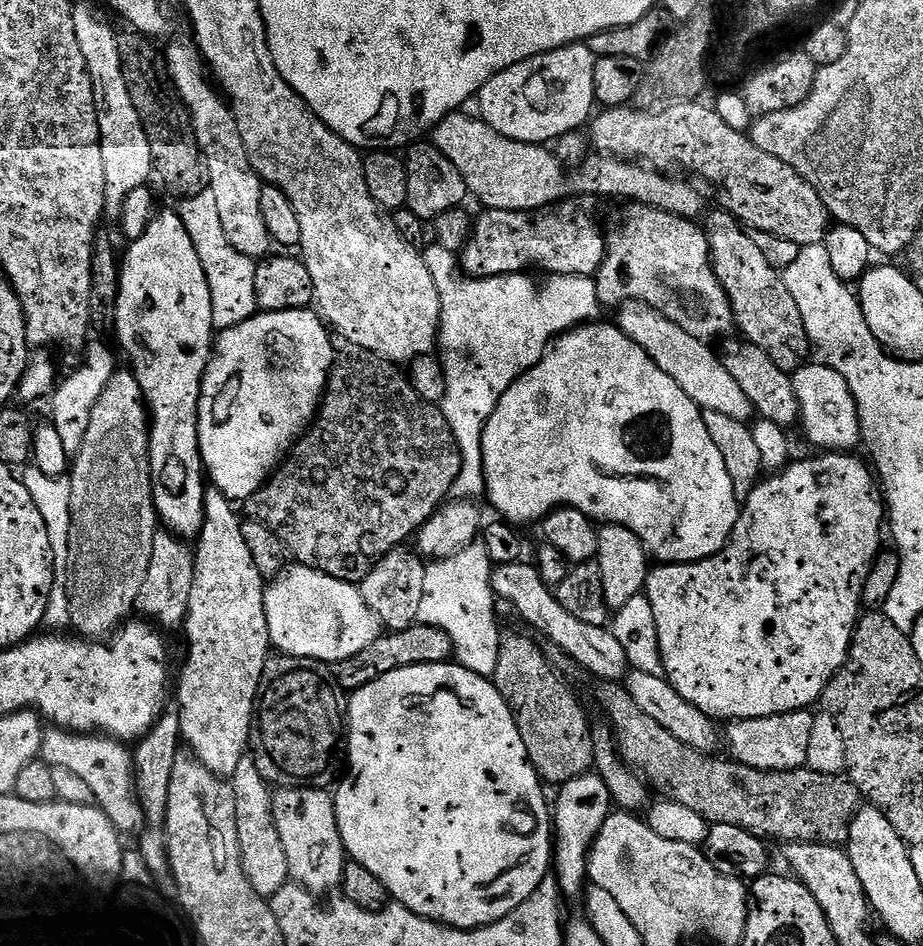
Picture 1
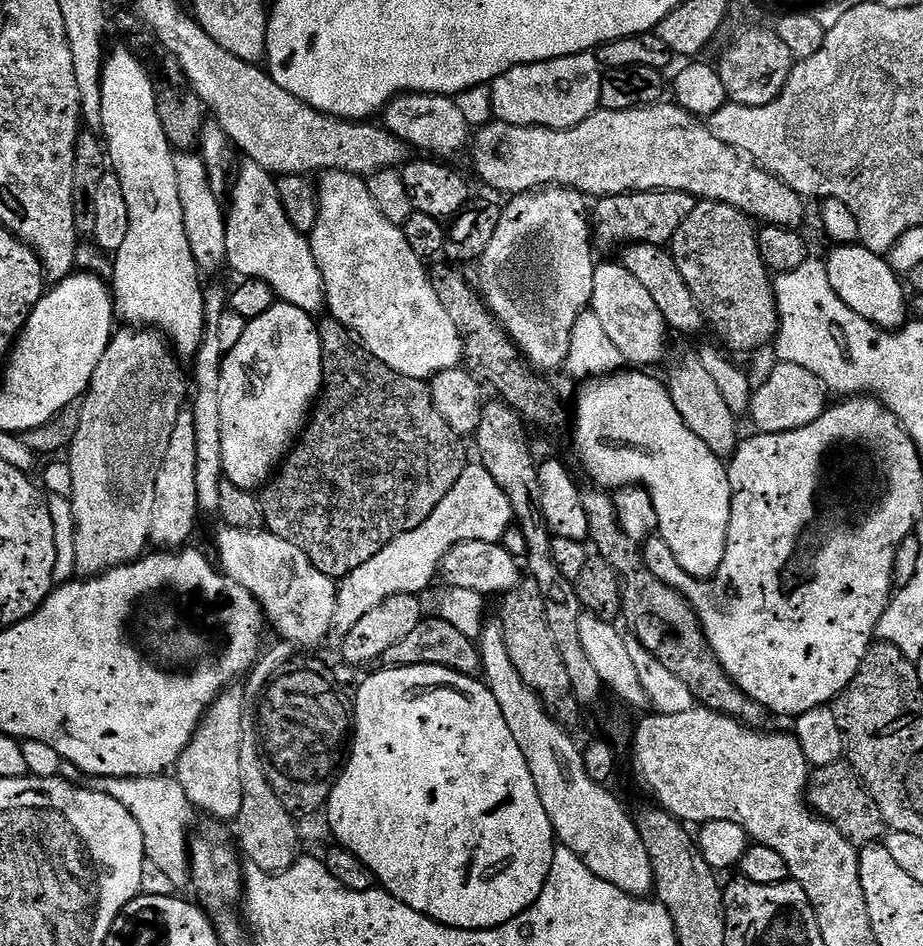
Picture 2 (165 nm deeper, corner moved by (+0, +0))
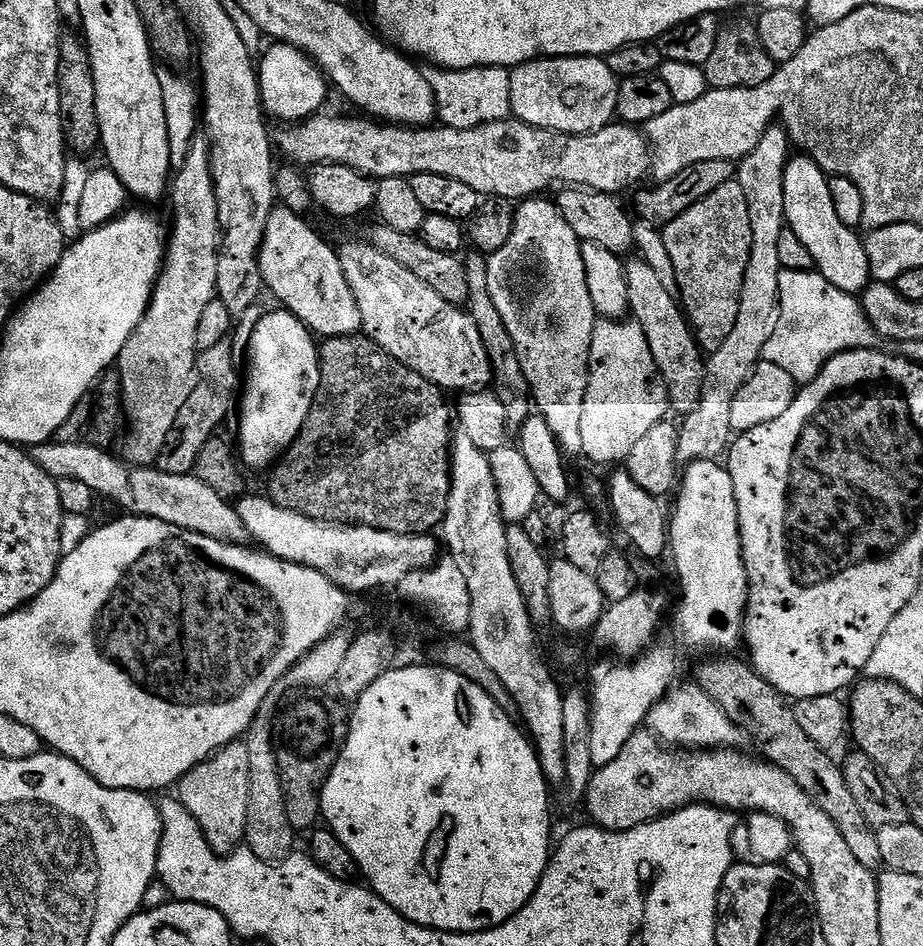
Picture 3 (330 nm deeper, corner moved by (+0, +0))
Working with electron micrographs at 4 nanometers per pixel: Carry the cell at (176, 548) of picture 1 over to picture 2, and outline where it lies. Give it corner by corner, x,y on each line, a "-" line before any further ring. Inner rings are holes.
182,410
154,482
154,514
150,514
148,539
157,549
179,550
191,541
188,539
196,528
196,515
202,512
195,484
194,462
194,414
190,410

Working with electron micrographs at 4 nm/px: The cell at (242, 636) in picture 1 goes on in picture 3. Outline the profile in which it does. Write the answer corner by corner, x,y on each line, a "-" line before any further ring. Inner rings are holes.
247,743
227,744
209,760
204,760
178,782
178,799
202,826
206,842
217,856
229,856
245,843
250,810
250,750

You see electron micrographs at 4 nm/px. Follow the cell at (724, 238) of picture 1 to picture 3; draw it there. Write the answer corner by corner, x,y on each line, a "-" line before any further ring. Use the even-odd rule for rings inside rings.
736,178
718,186
690,210
663,225
667,253
674,264
680,287
679,302
701,345
719,346
734,330
742,282
750,262
751,230
745,191

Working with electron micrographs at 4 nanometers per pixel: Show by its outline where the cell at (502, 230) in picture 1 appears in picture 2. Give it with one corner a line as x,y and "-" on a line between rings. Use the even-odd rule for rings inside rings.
666,190
665,192
623,192
617,196
601,196
595,201
590,212
590,227
594,240
600,244
659,244
671,245
678,226
690,218
697,203
695,196

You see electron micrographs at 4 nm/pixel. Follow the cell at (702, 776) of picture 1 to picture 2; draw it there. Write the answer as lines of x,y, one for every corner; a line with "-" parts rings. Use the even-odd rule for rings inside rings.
844,760
811,769
806,799
813,813
819,819
835,826
846,838
846,842
853,844
857,850
883,841
886,835
886,825
882,810
878,810
878,802
874,802
851,764

